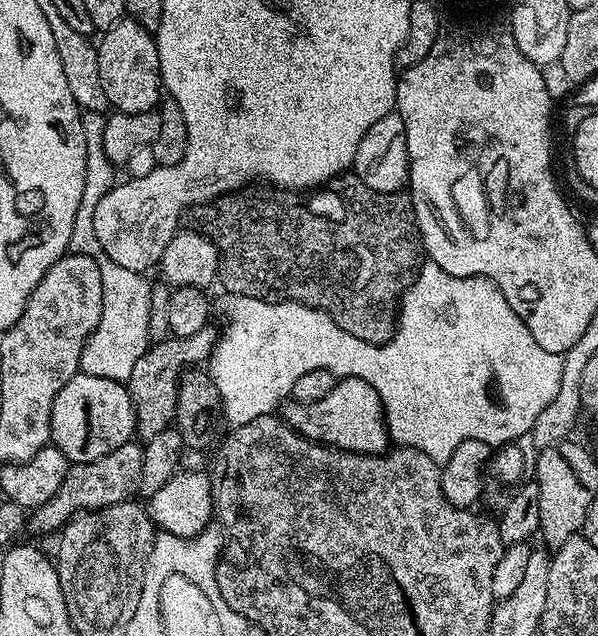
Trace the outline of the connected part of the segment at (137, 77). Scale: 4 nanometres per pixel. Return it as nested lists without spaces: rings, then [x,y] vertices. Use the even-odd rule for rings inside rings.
[[[124,18],[100,36],[103,37],[97,40],[97,63],[108,105],[114,111],[127,115],[154,109],[160,103],[165,89],[153,33],[137,21]]]

